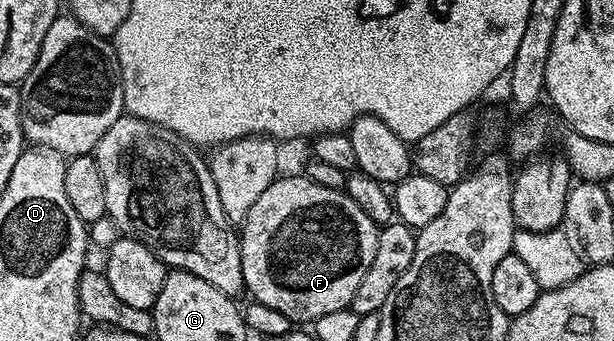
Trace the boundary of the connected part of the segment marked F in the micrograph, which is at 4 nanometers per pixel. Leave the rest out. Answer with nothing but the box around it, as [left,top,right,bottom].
[238,175,381,323]

